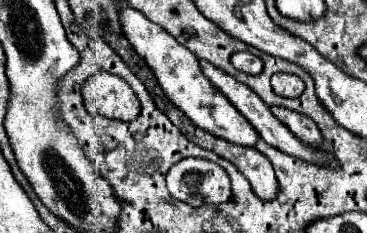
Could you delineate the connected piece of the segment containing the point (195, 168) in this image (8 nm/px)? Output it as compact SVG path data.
M185 158L167 172L167 190L175 200L189 206L223 204L231 200L227 172L201 158Z

